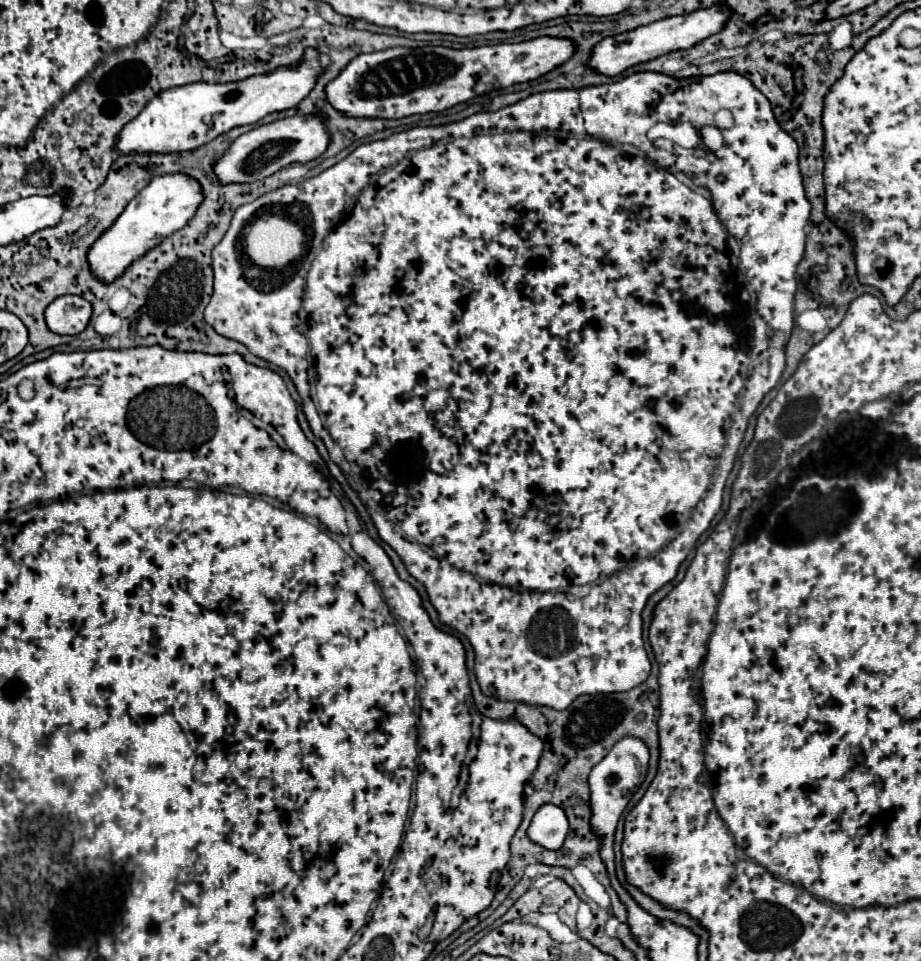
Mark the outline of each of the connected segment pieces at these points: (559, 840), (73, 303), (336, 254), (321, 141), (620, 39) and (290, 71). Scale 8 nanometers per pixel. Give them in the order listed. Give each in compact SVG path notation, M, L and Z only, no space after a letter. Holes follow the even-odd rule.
M549 803L549 805L543 805L535 813L535 817L527 829L527 835L531 841L535 841L537 845L541 845L545 849L559 850L568 831L569 823L567 823L563 809Z
M77 295L57 297L45 309L45 323L57 335L79 335L91 319L91 305Z
M641 71L641 73L627 75L621 81L615 81L615 83L609 83L609 85L585 87L585 89L579 89L579 91L577 89L561 89L561 91L535 93L535 95L529 95L527 99L517 101L515 105L503 107L499 111L475 113L475 115L471 115L471 117L467 117L463 121L449 123L449 125L441 125L441 127L413 127L409 131L395 133L389 139L359 145L351 155L347 155L337 165L325 169L317 177L305 179L299 185L283 185L283 187L279 187L275 191L269 191L269 193L261 195L253 203L241 205L235 211L235 215L233 215L233 221L231 221L229 231L225 233L225 237L221 239L221 243L215 245L215 249L213 249L215 287L213 287L213 297L211 297L211 301L209 301L207 309L205 309L205 321L219 335L243 343L253 355L257 355L257 357L273 363L273 365L279 365L281 369L285 369L289 373L291 381L295 383L295 387L297 387L297 391L299 391L299 395L303 399L303 413L305 413L305 417L307 417L313 433L323 439L323 443L325 443L331 459L341 467L341 471L345 475L349 475L349 469L355 467L355 473L361 473L361 477L367 481L369 491L371 491L373 499L379 505L367 493L361 493L361 501L367 505L367 509L371 513L371 519L373 519L373 523L375 523L375 527L379 531L379 537L397 551L397 555L403 559L407 571L417 581L421 581L425 585L425 589L429 593L429 599L431 599L433 607L439 613L439 619L445 625L449 625L449 627L457 629L459 633L463 633L471 641L471 645L475 649L475 675L477 675L477 681L479 681L481 691L485 695L495 697L495 699L501 699L501 701L519 701L519 703L525 703L525 705L543 705L543 707L551 707L551 709L567 709L573 703L573 699L577 699L579 695L585 695L585 693L599 695L599 693L629 691L629 689L641 685L649 677L651 663L647 659L647 651L645 651L643 639L641 639L641 611L643 611L649 595L655 593L659 587L663 587L665 583L669 583L677 575L679 565L685 561L687 553L693 549L693 545L697 543L699 535L711 525L711 519L719 513L722 506L727 475L729 475L729 471L733 467L733 461L736 459L736 454L746 432L749 419L759 407L763 395L777 385L777 381L779 381L779 377L781 377L781 373L785 369L785 342L789 340L795 325L793 315L793 295L795 295L795 289L797 289L795 269L797 269L797 265L799 265L799 261L803 257L803 249L805 249L805 225L807 225L809 211L811 211L811 205L809 205L809 201L805 197L805 191L803 191L803 177L799 173L797 159L799 159L799 147L797 147L795 139L779 127L779 123L775 121L775 115L771 113L771 103L767 101L767 97L761 91L757 91L753 87L753 83L749 79L745 79L743 75L737 75L737 73L727 71L727 73L717 73L717 75L711 75L711 77L675 79L675 77L669 77L665 73ZM719 109L729 109L733 113L735 125L731 129L723 129L721 131L723 137L725 137L725 143L715 153L719 171L717 171L717 177L715 179L709 179L707 181L707 185L709 185L707 189L711 191L711 194L706 188L697 186L685 173L677 172L673 175L671 171L667 171L667 167L661 166L662 164L654 163L651 159L637 156L635 153L627 154L624 152L627 151L626 149L631 151L632 148L623 145L613 145L611 143L611 141L617 141L617 143L627 141L627 143L635 145L637 139L641 139L655 123L665 121L665 119L667 121L681 119L685 123L693 123L695 127L713 125L713 115ZM267 205L279 205L287 215L293 213L293 219L297 219L299 223L303 221L301 223L303 229L309 231L309 239L311 239L311 243L309 243L310 249L302 258L302 265L293 263L293 265L289 265L287 269L281 269L281 271L267 271L267 269L263 269L263 271L249 271L249 269L243 267L241 257L239 257L239 253L235 249L237 237L239 237L241 229L245 227L245 223L259 209L263 209ZM727 231L737 239L737 243L741 247L741 263L747 269L746 277L749 283L753 285L753 289L757 291L757 305L755 305L757 315L753 315L755 313L754 308L751 307L749 310L750 318L753 320L752 327L754 328L752 330L751 325L747 323L747 315L743 315L743 301L747 301L745 299L747 289L745 289L743 279L737 273L739 255L735 255L729 249ZM703 301L725 301L725 311L719 313L719 315L713 315L711 313L711 307L707 307ZM743 333L747 335L745 337L745 343L741 339Z
M293 115L285 119L277 119L269 125L261 125L251 129L249 133L243 133L237 137L229 149L215 161L213 173L217 175L217 181L221 185L231 183L255 183L261 181L279 169L291 165L291 163L307 163L311 159L317 159L329 143L329 135L325 131L325 125L321 117L317 115Z
M715 5L711 9L699 9L699 11L693 11L687 15L661 19L661 21L643 25L643 27L637 27L633 31L625 31L625 33L613 35L613 37L605 37L593 47L587 65L589 65L589 69L593 69L599 75L607 75L607 77L621 75L625 69L637 65L637 63L651 61L659 55L665 55L665 53L671 53L677 49L689 49L695 43L707 39L709 35L715 35L717 31L723 29L723 23L727 23L729 15L731 13L727 11L727 7Z
M305 51L305 61L297 67L279 67L273 73L249 77L235 83L187 83L157 93L147 107L131 119L117 135L113 149L121 155L137 153L183 153L211 143L233 127L257 123L273 111L285 111L305 99L321 73L319 53Z

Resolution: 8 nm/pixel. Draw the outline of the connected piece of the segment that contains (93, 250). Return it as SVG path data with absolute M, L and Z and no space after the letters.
M175 173L175 175L161 175L155 177L127 207L125 211L115 219L115 223L105 229L99 239L89 247L87 251L87 263L91 275L101 281L103 285L113 283L119 279L127 267L147 255L151 249L155 249L165 237L173 235L181 227L187 225L187 221L195 215L203 195L199 189L199 183L189 179L187 175Z

